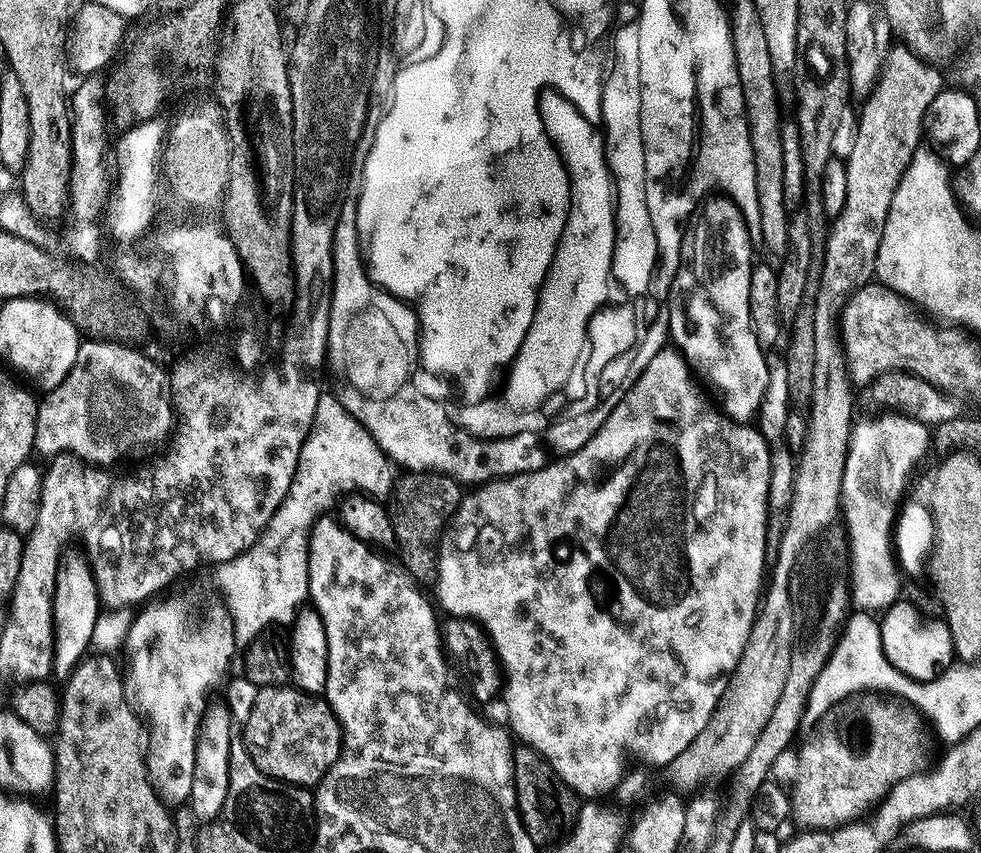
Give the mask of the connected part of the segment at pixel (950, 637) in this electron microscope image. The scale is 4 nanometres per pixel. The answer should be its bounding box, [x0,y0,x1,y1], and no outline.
[886,602,958,684]

